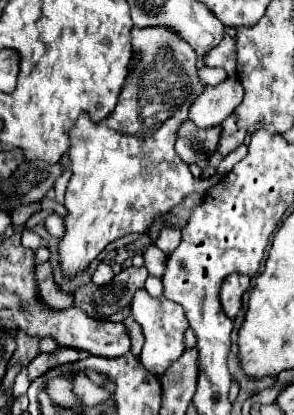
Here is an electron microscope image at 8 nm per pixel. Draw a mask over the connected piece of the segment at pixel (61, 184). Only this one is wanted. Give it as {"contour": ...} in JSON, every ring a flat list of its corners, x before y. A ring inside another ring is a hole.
{"contour":[[67,167,54,184,56,199,57,201,60,201,61,204,64,203,64,195,71,175,72,171,70,167]]}

